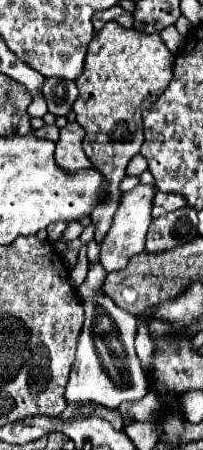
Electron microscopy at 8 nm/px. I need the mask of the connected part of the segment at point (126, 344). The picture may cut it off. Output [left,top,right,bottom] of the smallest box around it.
[64,265,148,409]

